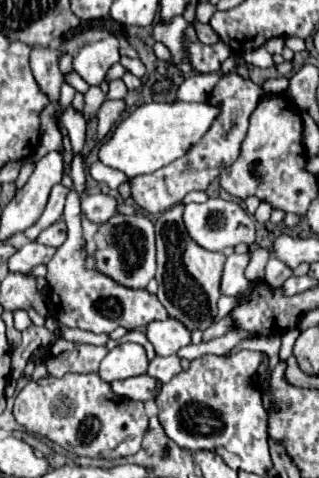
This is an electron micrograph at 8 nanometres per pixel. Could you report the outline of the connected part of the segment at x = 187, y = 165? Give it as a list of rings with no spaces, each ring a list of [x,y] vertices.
[[[236,74],[224,76],[210,94],[210,102],[214,102],[214,104],[220,102],[222,112],[214,120],[212,128],[204,134],[204,138],[198,144],[194,144],[182,158],[174,160],[170,166],[164,166],[162,170],[156,170],[154,174],[142,174],[142,176],[130,180],[132,200],[136,202],[136,206],[140,206],[142,210],[146,210],[150,214],[162,214],[162,212],[170,210],[172,206],[180,204],[180,200],[188,192],[206,190],[208,184],[214,178],[218,178],[220,164],[222,164],[222,168],[226,168],[238,158],[240,144],[248,132],[250,114],[256,110],[258,102],[262,100],[262,94],[264,94],[264,90],[246,78],[240,78]]]

